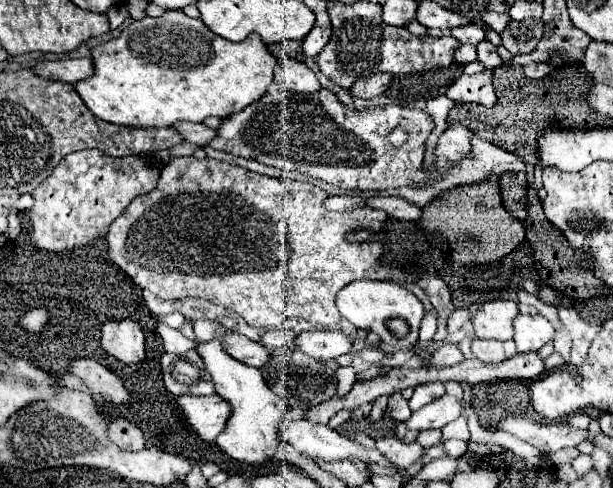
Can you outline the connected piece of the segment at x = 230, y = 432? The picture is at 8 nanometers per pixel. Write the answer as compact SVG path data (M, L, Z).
M218 339L200 343L196 347L196 351L198 351L198 355L202 355L206 371L212 375L216 393L222 395L228 403L232 403L232 415L228 419L226 429L218 435L216 445L236 461L244 461L244 463L270 461L280 445L276 423L286 409L282 399L274 391L268 389L268 385L264 383L264 379L260 375L260 369L248 367L248 365L232 359L232 355L228 355L228 351L224 349L224 345Z

